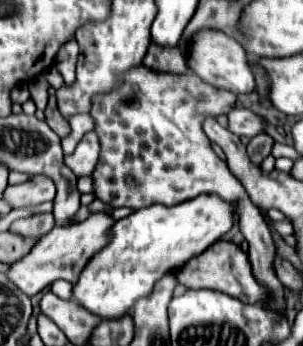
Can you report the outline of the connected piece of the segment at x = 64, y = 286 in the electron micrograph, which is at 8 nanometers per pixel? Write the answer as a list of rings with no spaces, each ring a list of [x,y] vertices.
[[[54,281],[52,283],[52,291],[62,297],[62,299],[70,299],[72,295],[72,283],[70,281]]]

